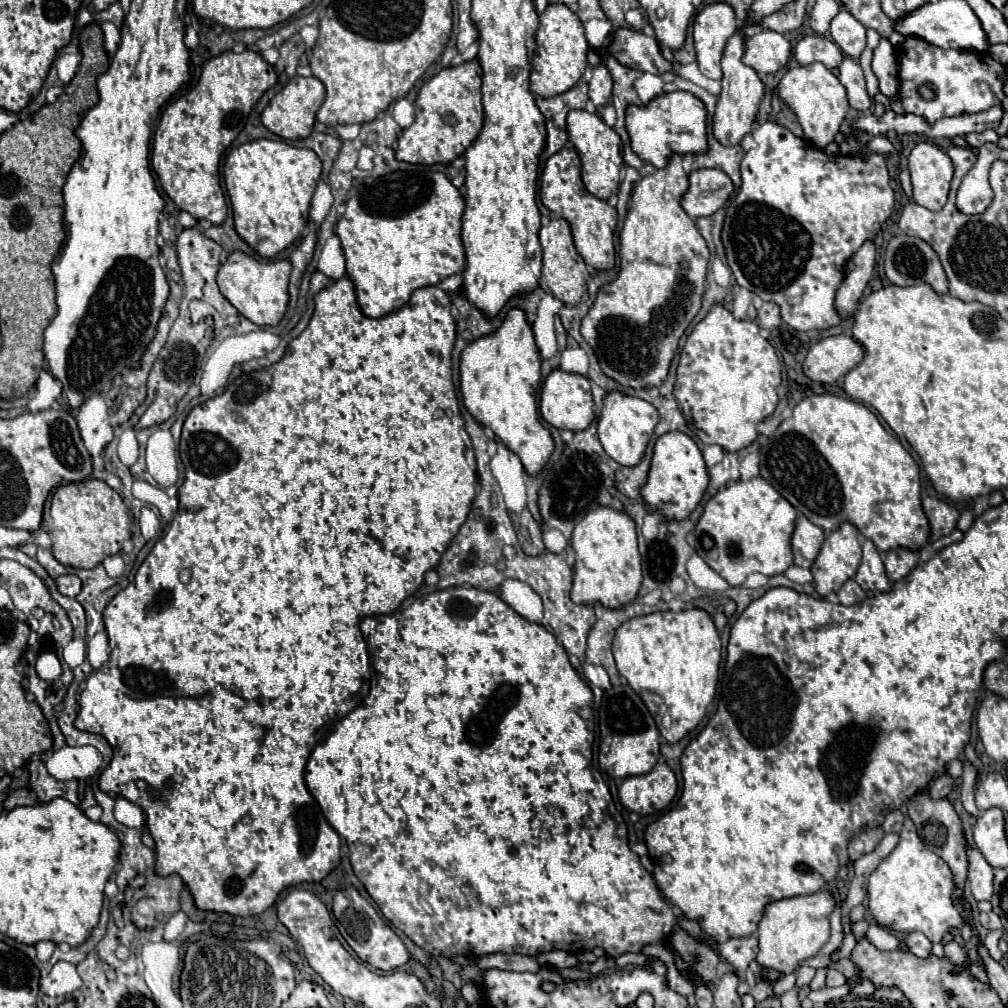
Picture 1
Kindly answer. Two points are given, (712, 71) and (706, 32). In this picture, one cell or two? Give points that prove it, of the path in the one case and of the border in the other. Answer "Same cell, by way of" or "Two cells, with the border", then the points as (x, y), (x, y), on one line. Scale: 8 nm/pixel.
Same cell, by way of (709, 66)

